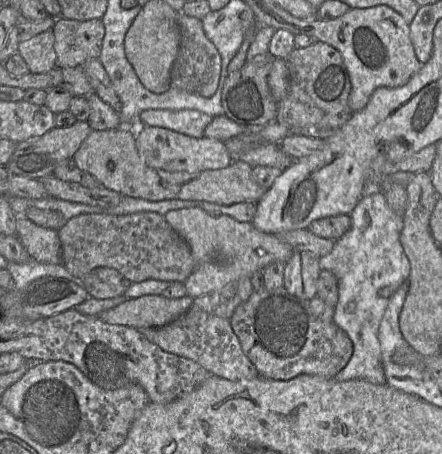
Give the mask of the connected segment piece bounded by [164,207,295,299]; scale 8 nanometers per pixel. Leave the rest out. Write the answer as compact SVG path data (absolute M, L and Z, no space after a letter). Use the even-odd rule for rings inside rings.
M199 207L171 210L164 217L168 224L188 243L195 260L196 267L184 282L187 295L193 299L218 291L242 277L251 277L256 271L264 269L273 262L287 262L295 253L292 246L279 236L261 232L251 222L239 222L228 215L214 215Z

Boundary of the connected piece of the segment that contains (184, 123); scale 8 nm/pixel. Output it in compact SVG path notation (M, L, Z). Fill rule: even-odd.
M148 109L140 114L141 125L163 127L190 137L201 138L204 136L204 130L212 121L213 117L198 110L183 109L183 110L169 110L169 109Z

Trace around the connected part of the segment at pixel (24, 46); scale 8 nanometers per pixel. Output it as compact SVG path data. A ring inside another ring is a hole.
M52 29L19 43L18 53L25 60L30 73L44 73L56 67L55 37Z

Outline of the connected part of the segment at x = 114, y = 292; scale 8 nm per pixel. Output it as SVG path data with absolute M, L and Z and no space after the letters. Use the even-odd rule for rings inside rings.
M109 267L93 269L83 276L82 281L89 297L94 299L108 299L124 295L132 283L120 272Z

